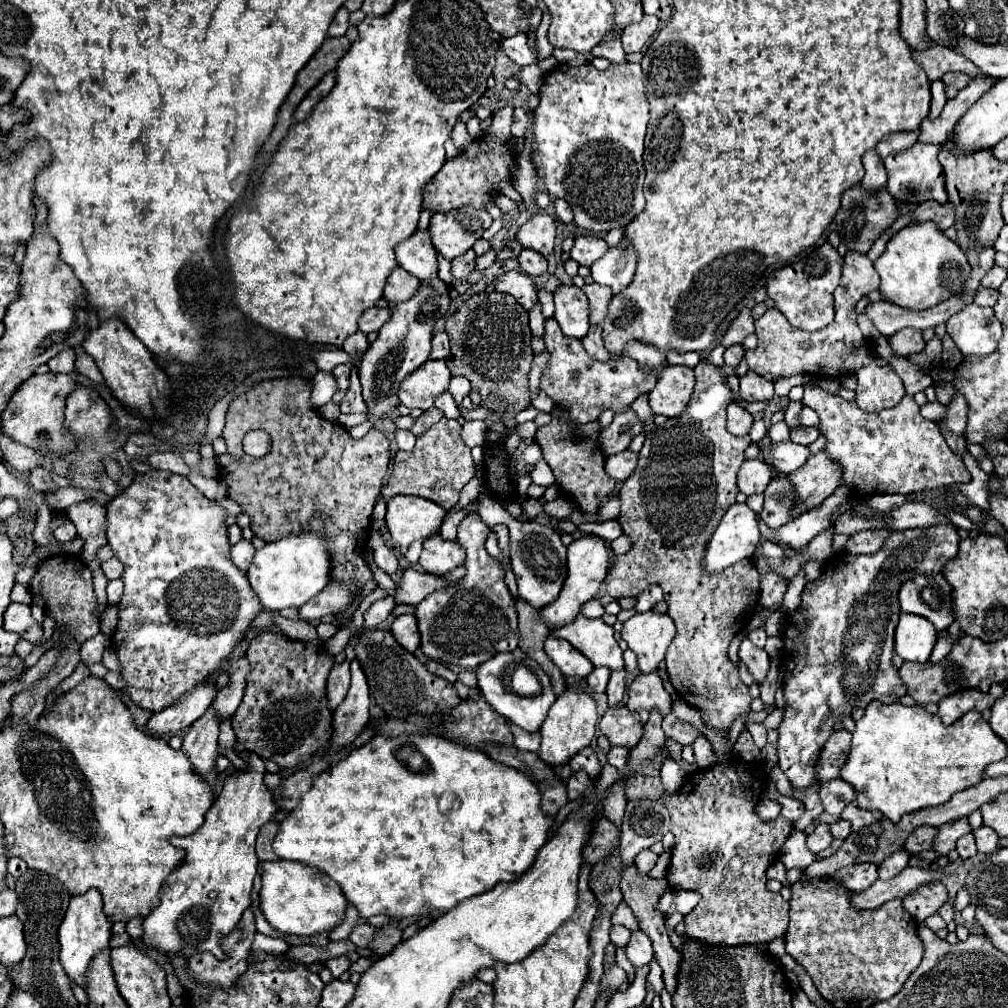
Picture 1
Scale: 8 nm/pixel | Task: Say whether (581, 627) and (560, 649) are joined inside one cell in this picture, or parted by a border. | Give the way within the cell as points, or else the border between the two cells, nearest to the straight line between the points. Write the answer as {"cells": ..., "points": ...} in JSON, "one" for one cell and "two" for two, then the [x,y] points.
{"cells":"two","points":[[550,635],[570,642],[595,667]]}

